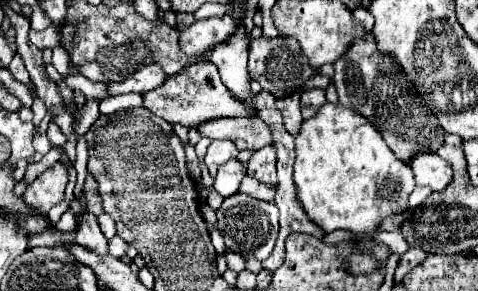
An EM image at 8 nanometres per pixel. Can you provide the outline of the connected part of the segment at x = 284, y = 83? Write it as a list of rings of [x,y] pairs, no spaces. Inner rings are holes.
[[[261,36],[251,40],[249,44],[249,74],[261,84],[263,90],[273,94],[275,98],[281,98],[283,94],[299,90],[303,86],[303,78],[311,78],[311,74],[317,74],[317,70],[311,70],[307,58],[303,56],[299,44],[293,38]]]

